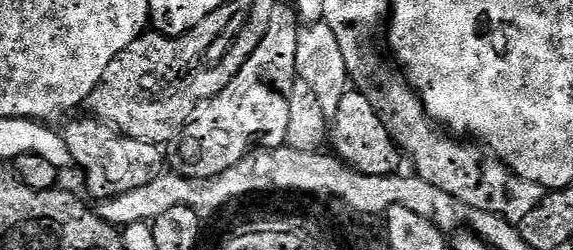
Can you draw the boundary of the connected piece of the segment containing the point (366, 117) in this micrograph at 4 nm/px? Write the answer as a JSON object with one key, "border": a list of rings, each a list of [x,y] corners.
{"border":[[[357,89],[346,92],[343,99],[343,116],[333,121],[334,154],[354,171],[362,175],[393,175],[400,170],[401,148],[389,133],[379,109],[374,107]]]}

